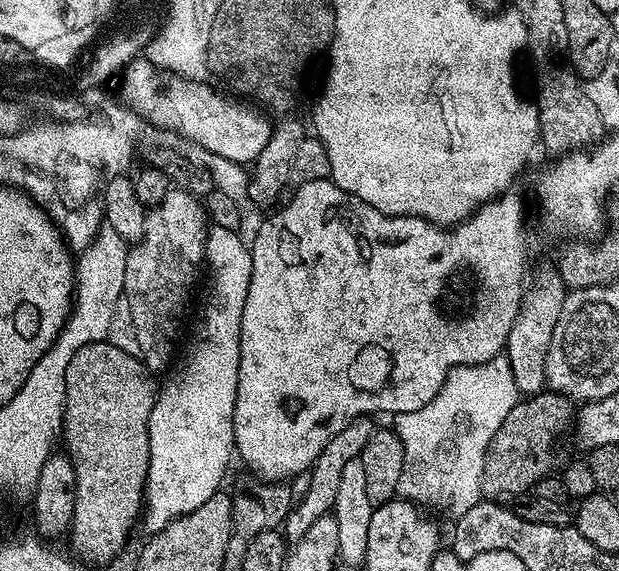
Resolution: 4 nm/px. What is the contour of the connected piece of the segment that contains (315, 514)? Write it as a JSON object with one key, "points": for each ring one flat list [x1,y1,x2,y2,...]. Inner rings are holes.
{"points":[[361,416,348,422,348,426,344,426,344,430,332,437,328,446,324,446,324,450,320,450,316,462,310,467,312,482,309,483,309,489,303,496,297,497,292,511,286,516,284,535,287,541,304,538,305,532,316,523,316,518,324,518,333,513,344,465,361,457,364,446,368,446,368,438,372,438,376,430,376,424,372,421,370,416]]}

